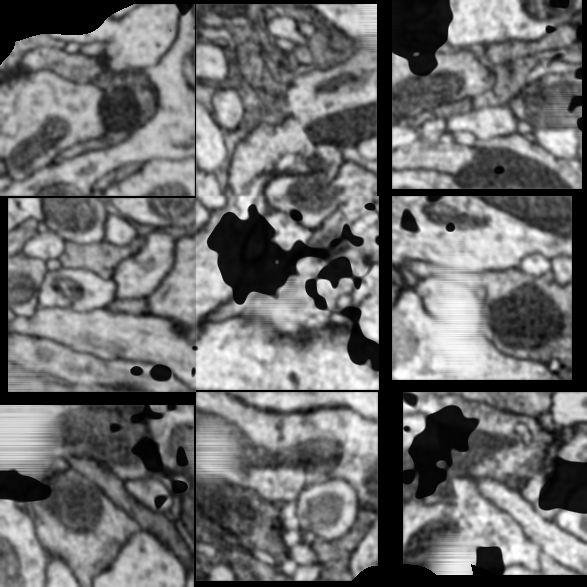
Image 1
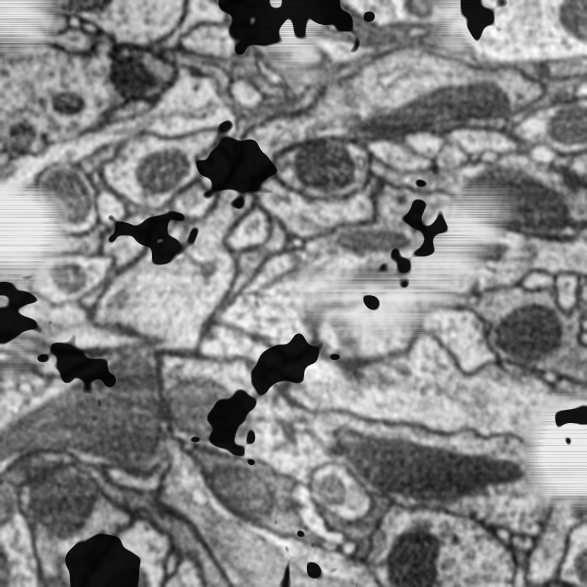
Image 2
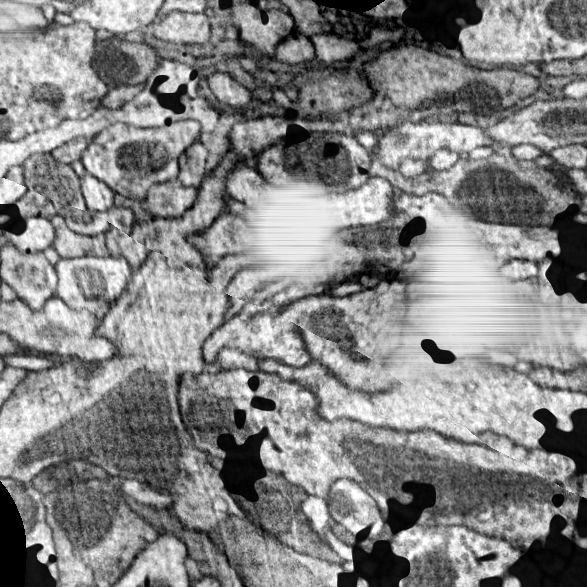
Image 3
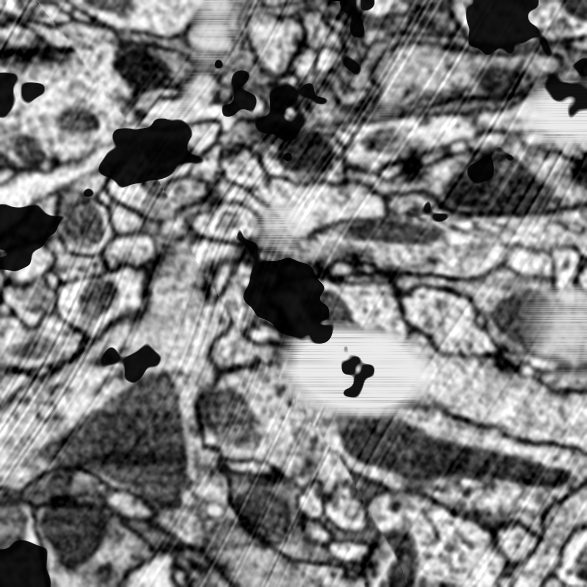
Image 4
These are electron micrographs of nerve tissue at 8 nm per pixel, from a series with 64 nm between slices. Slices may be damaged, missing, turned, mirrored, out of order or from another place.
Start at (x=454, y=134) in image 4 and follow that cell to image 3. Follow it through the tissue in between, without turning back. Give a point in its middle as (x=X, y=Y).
(x=422, y=142)

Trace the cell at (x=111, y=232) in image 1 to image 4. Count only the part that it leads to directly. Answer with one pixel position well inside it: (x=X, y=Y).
(x=124, y=222)

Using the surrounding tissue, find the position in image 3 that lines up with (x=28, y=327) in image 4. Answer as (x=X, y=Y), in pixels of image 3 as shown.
(x=31, y=310)

